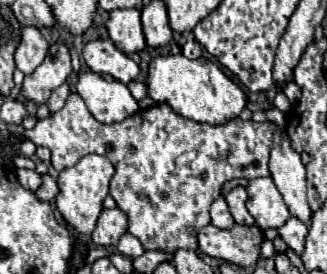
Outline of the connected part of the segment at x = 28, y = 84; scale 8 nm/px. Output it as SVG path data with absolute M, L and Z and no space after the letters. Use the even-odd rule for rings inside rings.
M55 42L49 48L43 64L23 80L21 92L27 100L35 104L43 104L49 100L51 92L61 86L71 74L71 54L63 42Z

